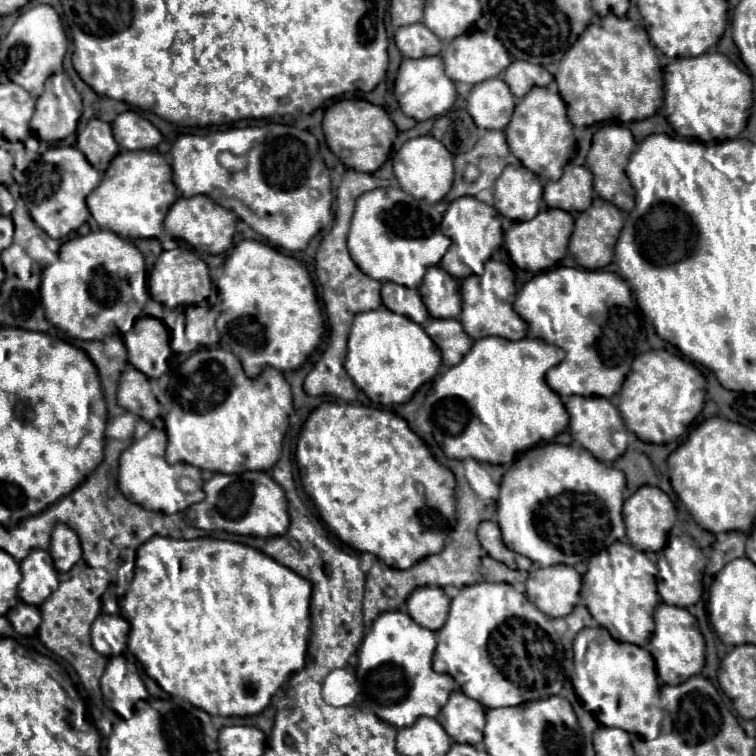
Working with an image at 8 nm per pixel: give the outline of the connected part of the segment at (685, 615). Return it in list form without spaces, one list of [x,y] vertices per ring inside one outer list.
[[[660,603],[654,613],[656,629],[650,639],[650,645],[654,647],[654,659],[656,659],[656,671],[664,685],[680,685],[680,681],[686,681],[692,675],[698,675],[704,667],[704,637],[700,633],[698,621],[694,615],[690,615],[688,609],[672,607]]]

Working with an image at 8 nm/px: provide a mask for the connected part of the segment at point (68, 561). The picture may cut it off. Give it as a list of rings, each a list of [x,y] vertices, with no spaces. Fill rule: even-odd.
[[[58,523],[52,531],[52,543],[50,543],[50,555],[54,559],[54,565],[58,571],[66,573],[72,569],[72,565],[80,559],[82,549],[78,535],[64,523]]]

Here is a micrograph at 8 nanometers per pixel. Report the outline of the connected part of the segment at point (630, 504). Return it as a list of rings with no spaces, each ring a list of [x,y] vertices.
[[[644,485],[634,495],[630,495],[626,499],[622,515],[624,515],[624,523],[626,523],[626,535],[636,549],[640,549],[640,551],[660,551],[666,545],[668,531],[674,525],[676,509],[674,509],[674,503],[670,501],[670,497],[662,489],[652,487],[652,485]]]

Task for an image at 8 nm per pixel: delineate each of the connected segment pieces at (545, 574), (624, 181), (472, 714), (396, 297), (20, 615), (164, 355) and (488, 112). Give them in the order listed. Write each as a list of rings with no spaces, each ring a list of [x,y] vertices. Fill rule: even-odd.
[[[568,565],[532,569],[526,597],[548,617],[566,617],[578,603],[582,577]]]
[[[604,125],[594,133],[590,153],[586,157],[586,167],[594,175],[594,191],[600,193],[602,199],[612,201],[618,209],[622,211],[632,211],[634,209],[634,187],[630,185],[624,167],[628,163],[628,157],[634,149],[634,137],[624,125]]]
[[[454,691],[436,717],[440,725],[444,725],[446,733],[456,741],[456,743],[470,743],[476,745],[482,741],[482,729],[484,729],[484,707],[466,697],[462,691]]]
[[[384,283],[382,285],[382,303],[390,311],[398,315],[406,315],[408,319],[416,323],[424,323],[428,319],[428,311],[422,303],[422,297],[418,291],[396,283]]]
[[[18,601],[18,605],[6,613],[6,619],[12,623],[16,633],[34,635],[40,625],[40,611],[36,605],[28,605],[24,601]]]
[[[140,317],[132,329],[136,331],[124,335],[128,361],[146,377],[158,379],[168,370],[168,357],[172,353],[168,329],[154,317]]]
[[[498,77],[474,85],[466,103],[466,111],[480,129],[504,129],[516,105],[508,85]]]

